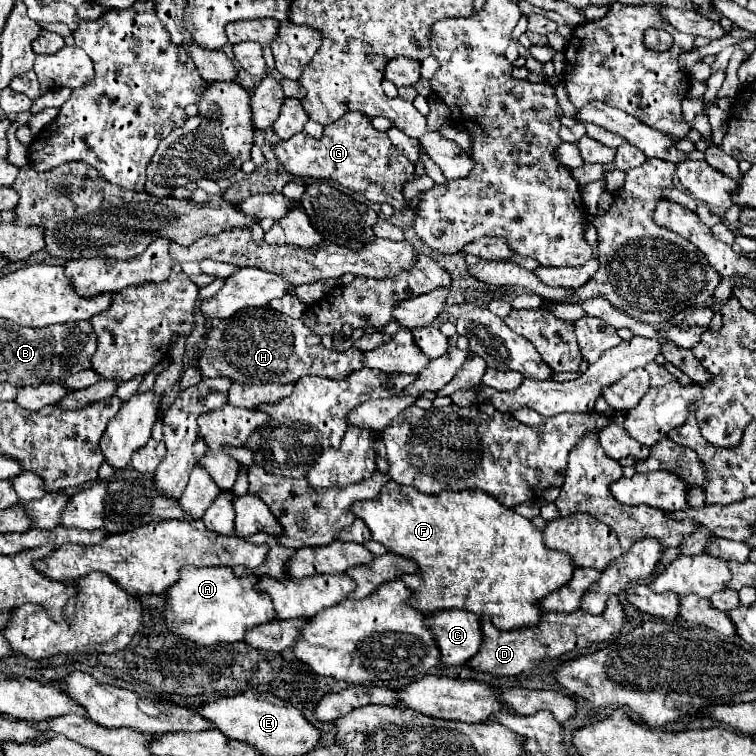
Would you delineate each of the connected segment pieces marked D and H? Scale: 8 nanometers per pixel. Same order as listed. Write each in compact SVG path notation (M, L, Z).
M617 596L607 598L607 608L603 614L583 614L581 610L575 610L571 614L557 614L557 612L545 612L537 626L531 628L519 628L519 630L497 630L487 618L481 618L481 632L483 632L483 644L477 650L477 654L469 660L469 666L479 672L487 672L493 676L517 676L521 672L533 670L543 658L559 658L565 652L571 650L583 650L593 644L605 642L611 634L619 632L625 624L623 606L619 604Z
M269 308L241 310L241 314L235 314L229 322L213 322L205 336L205 348L197 358L201 376L225 376L241 384L295 384L309 374L341 380L361 368L361 352L357 348L345 352L327 350L319 336L303 326L301 320L273 314Z

